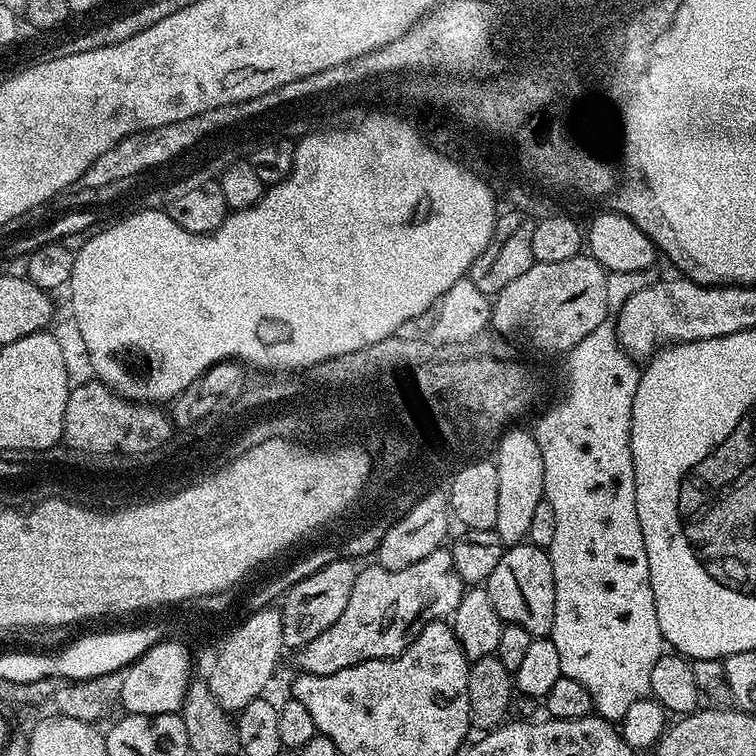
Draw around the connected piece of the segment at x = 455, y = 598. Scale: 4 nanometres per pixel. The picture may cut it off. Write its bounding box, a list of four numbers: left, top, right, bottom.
[297,546,466,676]

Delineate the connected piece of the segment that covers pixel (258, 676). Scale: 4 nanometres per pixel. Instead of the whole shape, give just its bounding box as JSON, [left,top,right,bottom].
[208,606,286,714]

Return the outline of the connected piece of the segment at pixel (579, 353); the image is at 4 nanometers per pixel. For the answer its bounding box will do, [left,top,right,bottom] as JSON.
[534,322,665,722]

